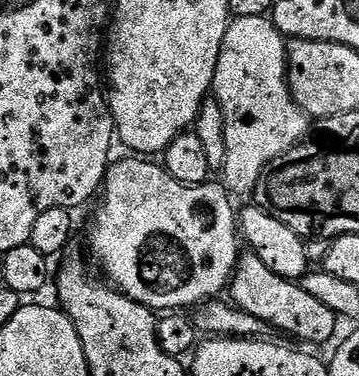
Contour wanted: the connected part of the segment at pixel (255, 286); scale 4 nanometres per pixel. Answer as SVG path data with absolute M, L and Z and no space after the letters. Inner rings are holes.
M241 253L236 270L232 274L231 294L231 301L236 309L246 311L264 323L265 327L272 329L273 326L274 329L297 338L292 339L297 343L307 344L309 347L320 346L336 334L338 315L330 308L326 308L326 304L321 304L315 296L310 296L310 292L303 290L299 281L278 276L278 272L270 272L270 268L262 264L259 253Z

